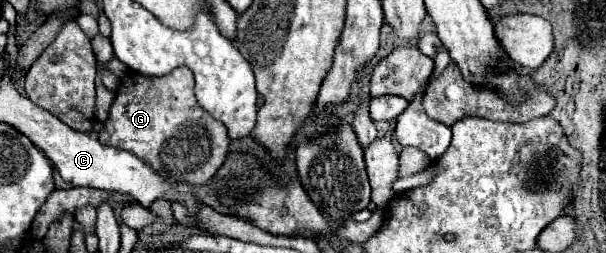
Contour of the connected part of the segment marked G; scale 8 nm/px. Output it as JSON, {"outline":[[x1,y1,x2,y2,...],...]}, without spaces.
{"outline":[[186,66,174,68,160,78,136,76,136,72,128,70,120,78,110,116,98,138,106,146,136,154,162,176,186,180,196,186,206,184,218,172,230,146,224,124,200,108,194,96,194,76]]}

